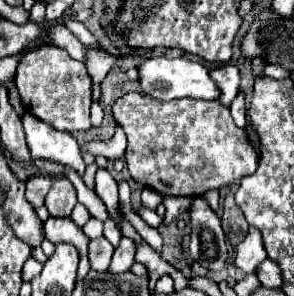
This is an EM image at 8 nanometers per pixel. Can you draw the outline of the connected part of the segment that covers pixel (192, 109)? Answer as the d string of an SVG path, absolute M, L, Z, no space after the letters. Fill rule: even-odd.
M142 94L142 110L138 110L132 100L136 98L124 96L124 132L128 138L124 156L132 178L140 182L144 188L152 188L162 196L200 196L206 190L228 186L256 172L258 166L256 150L248 144L246 132L234 124L230 108L222 106L218 100L208 102L208 100L180 98L170 102L158 102L148 94ZM136 114L140 114L140 122L134 118Z

